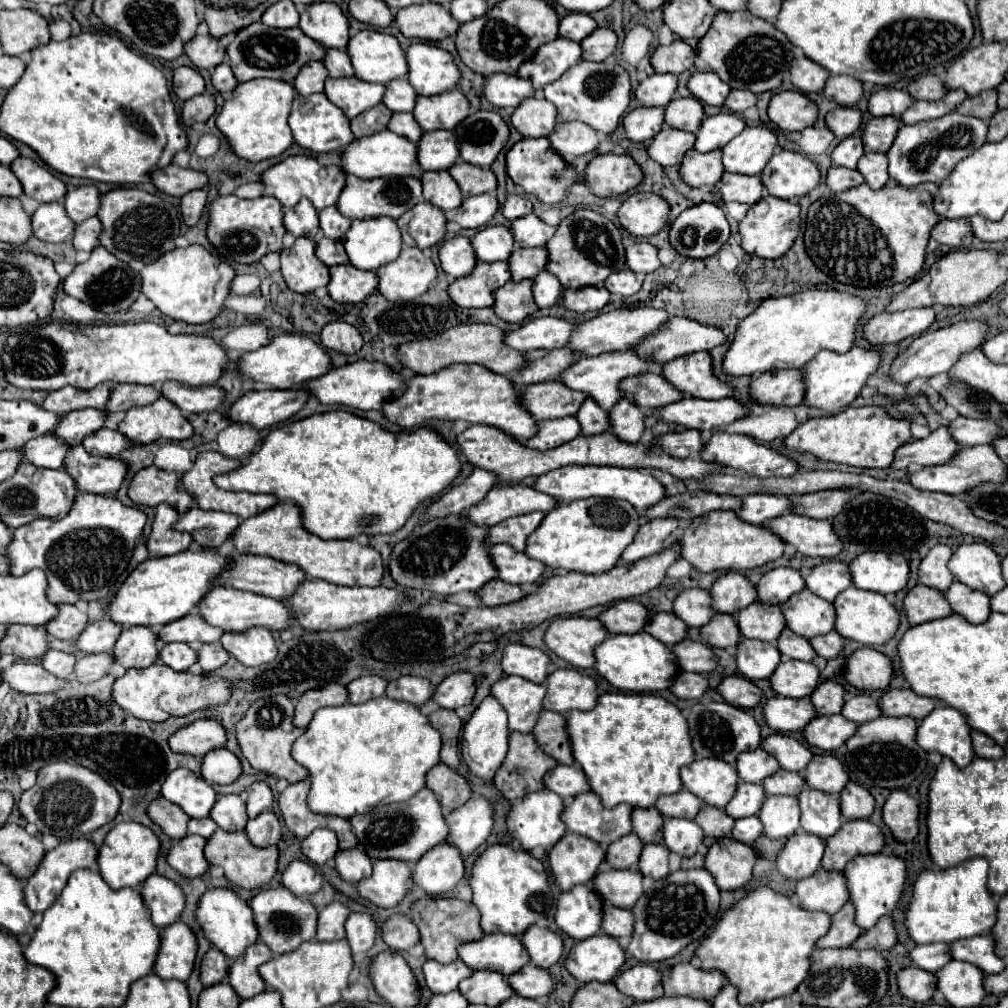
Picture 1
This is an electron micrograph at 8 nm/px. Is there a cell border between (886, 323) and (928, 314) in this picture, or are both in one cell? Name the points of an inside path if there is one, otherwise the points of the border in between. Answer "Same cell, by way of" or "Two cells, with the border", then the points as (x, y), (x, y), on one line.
Same cell, by way of (898, 334)

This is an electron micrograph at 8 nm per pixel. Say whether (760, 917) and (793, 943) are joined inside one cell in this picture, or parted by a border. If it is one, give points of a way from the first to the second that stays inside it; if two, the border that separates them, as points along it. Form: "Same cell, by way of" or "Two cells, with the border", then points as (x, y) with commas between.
Same cell, by way of (770, 927)

